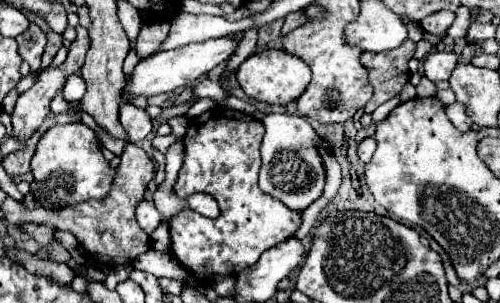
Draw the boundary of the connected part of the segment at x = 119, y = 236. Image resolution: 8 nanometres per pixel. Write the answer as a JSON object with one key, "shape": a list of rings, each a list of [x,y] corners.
{"shape":[[[128,142],[120,156],[114,186],[106,198],[98,202],[82,202],[82,206],[70,206],[58,212],[34,208],[28,210],[24,222],[48,224],[54,226],[56,230],[72,232],[82,244],[82,248],[88,252],[88,256],[98,264],[106,264],[110,268],[120,264],[130,264],[136,256],[144,254],[150,248],[148,234],[138,226],[134,218],[134,206],[144,198],[146,184],[152,180],[152,176],[154,176],[154,162],[148,158],[148,154],[142,148]]]}

